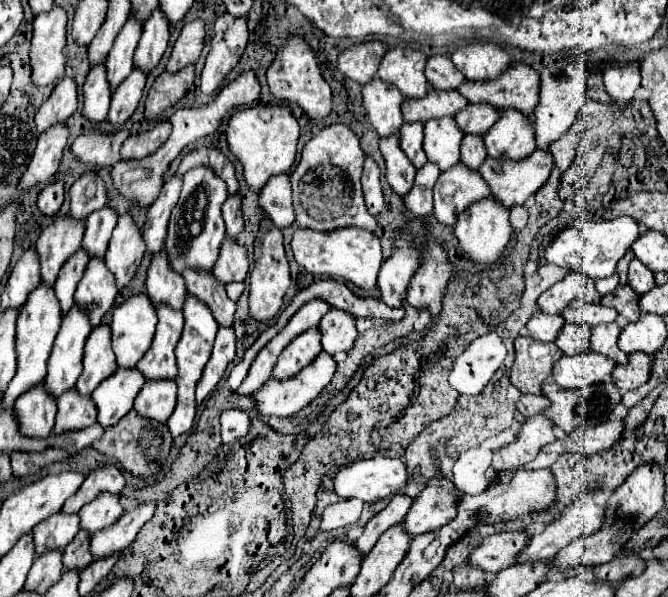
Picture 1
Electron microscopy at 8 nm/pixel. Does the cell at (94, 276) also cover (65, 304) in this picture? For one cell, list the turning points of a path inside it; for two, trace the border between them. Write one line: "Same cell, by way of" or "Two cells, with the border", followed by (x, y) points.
Two cells, with the border (75, 305), (74, 294), (78, 289), (80, 280), (84, 277), (89, 259)

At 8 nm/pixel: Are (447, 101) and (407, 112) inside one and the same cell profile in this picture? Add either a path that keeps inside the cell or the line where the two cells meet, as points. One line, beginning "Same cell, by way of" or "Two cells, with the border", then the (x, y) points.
Same cell, by way of (422, 113)

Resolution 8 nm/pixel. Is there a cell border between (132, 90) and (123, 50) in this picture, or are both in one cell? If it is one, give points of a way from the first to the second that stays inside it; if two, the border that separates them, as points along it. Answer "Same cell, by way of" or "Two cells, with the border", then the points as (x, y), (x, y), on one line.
Two cells, with the border (111, 93), (114, 93), (115, 89), (118, 88), (118, 86), (122, 84), (122, 82), (126, 80), (128, 76), (130, 76), (132, 70), (135, 67)

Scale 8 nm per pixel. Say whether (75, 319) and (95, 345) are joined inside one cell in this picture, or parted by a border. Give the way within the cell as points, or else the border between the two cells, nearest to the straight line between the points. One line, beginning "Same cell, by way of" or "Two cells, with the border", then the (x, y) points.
Two cells, with the border (75, 389), (76, 382), (83, 372), (83, 355), (86, 340), (93, 329)

